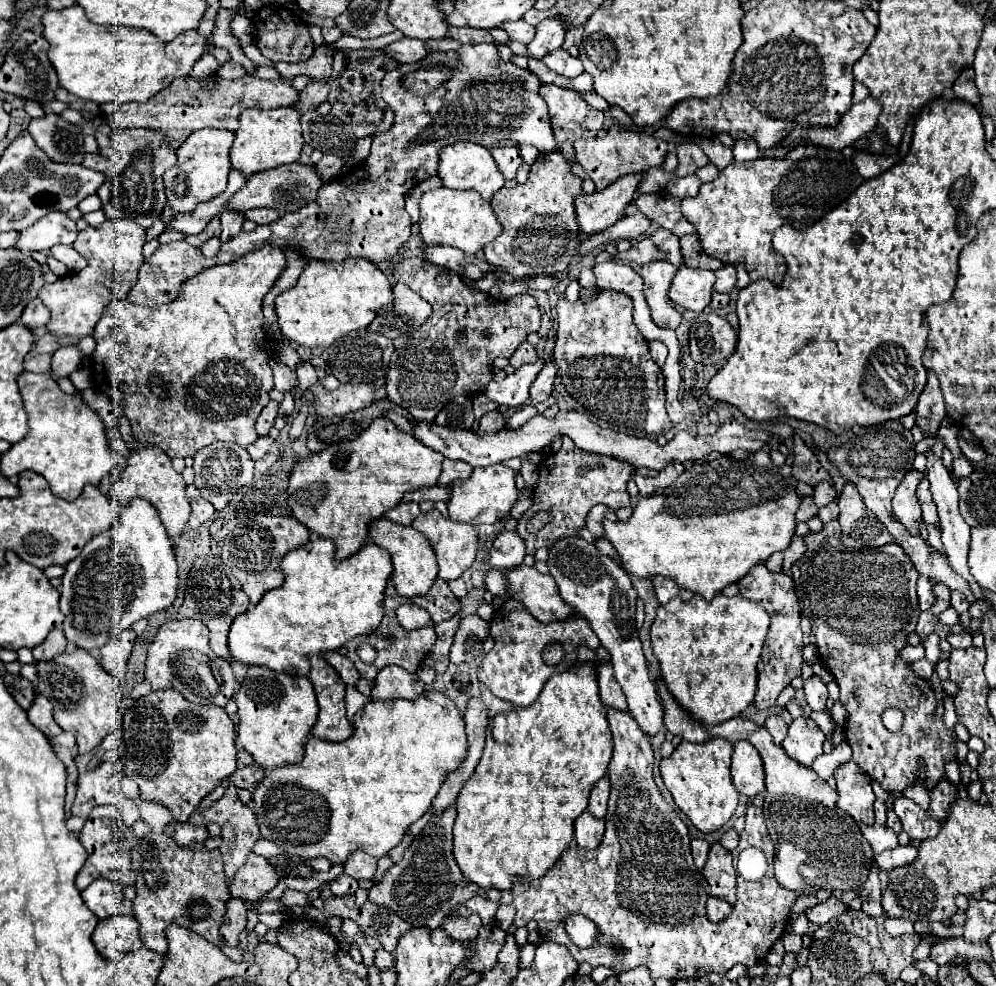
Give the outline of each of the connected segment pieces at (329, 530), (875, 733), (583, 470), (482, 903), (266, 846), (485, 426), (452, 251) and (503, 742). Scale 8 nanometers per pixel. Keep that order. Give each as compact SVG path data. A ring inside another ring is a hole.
M375 418L371 426L353 442L329 446L323 452L311 454L299 460L289 478L289 508L293 516L303 522L309 530L317 532L321 538L329 538L335 542L339 560L353 556L369 538L369 522L381 518L387 510L395 508L403 494L409 490L419 490L425 486L435 486L441 474L441 454L429 450L425 444L417 442L411 434L399 430L385 418Z
M837 520L825 524L825 528L823 528L819 534L807 534L807 536L805 536L807 552L805 552L805 556L801 558L801 562L797 562L797 564L791 568L791 576L793 576L793 580L795 580L795 590L797 590L797 598L799 598L799 604L801 604L801 614L809 618L811 630L813 630L813 634L815 634L815 638L817 638L819 658L821 658L823 664L833 672L835 682L837 682L837 686L839 686L839 690L841 690L841 704L847 708L845 738L847 738L847 742L849 742L849 746L851 746L851 750L853 750L853 762L857 762L859 768L865 770L865 774L869 774L873 780L877 780L877 782L881 784L883 790L887 790L887 792L903 792L907 786L913 786L913 784L919 780L919 762L923 760L923 762L925 762L925 786L927 786L927 788L929 788L929 786L935 786L937 780L941 780L941 778L945 776L945 762L951 762L951 760L955 760L955 756L957 756L957 750L955 750L955 732L947 730L947 728L943 726L943 720L935 716L935 710L937 710L937 704L939 704L939 702L937 702L937 698L935 698L935 692L933 692L931 684L929 684L927 680L919 678L919 676L911 670L911 666L909 666L907 662L901 660L901 654L899 654L899 652L907 646L907 636L909 636L911 632L915 632L915 626L917 626L917 620L919 620L919 614L921 614L919 604L917 604L917 592L915 592L915 582L917 582L919 574L917 574L917 570L913 568L913 562L909 562L909 556L907 556L899 546L895 546L895 542L885 544L885 546L881 546L879 550L873 550L873 548L871 548L871 550L869 550L869 548L865 548L865 550L849 550L849 548L843 546L843 542L841 542L839 536L841 536L841 528L839 528L839 522L837 522ZM891 706L903 710L903 714L905 714L905 724L903 724L903 728L899 730L899 734L889 732L889 730L883 726L883 722L881 722L881 714L883 714L887 708L891 708Z
M565 435L562 436L561 450L550 457L555 462L555 466L552 468L552 462L547 463L547 457L539 464L540 477L537 488L533 492L533 506L517 522L517 532L521 534L521 538L527 546L527 554L535 554L543 546L549 548L549 546L553 546L553 542L557 542L563 536L577 536L579 530L585 526L589 508L595 504L605 504L611 510L629 506L627 482L635 474L635 466L629 466L629 462L617 462L615 458L589 454L589 452L577 448ZM539 510L557 512L557 520L551 520L545 530L529 534L525 530L525 524Z
M475 896L475 898L471 898L469 902L465 902L465 904L461 904L459 908L455 908L455 910L453 910L453 916L463 916L463 918L467 918L467 916L471 916L471 914L479 914L481 920L483 920L483 924L491 924L493 918L495 918L497 906L499 906L497 902L491 902L491 900L483 898L483 896Z
M261 838L261 840L253 846L253 852L259 854L259 856L263 856L263 858L267 858L267 860L271 860L271 858L275 858L275 856L281 854L281 850L279 850L273 842L269 842L269 840L265 840L265 838Z
M499 410L495 412L487 412L477 426L477 434L495 434L497 430L501 430L505 426L505 418Z
M427 246L427 260L431 264L457 272L459 276L469 276L471 280L479 280L485 274L493 272L493 266L487 260L469 256L457 248L449 248L449 246Z
M577 664L567 672L553 674L531 706L495 716L487 740L473 776L457 796L453 856L467 882L475 882L485 890L511 890L517 876L523 880L541 878L557 862L573 840L575 818L587 810L591 786L607 774L613 742L593 664Z

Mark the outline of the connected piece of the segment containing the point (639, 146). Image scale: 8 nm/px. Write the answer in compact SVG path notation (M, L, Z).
M607 130L607 132L599 132L597 138L593 140L575 140L573 142L575 154L579 164L587 170L589 178L595 182L597 190L607 188L609 184L613 184L617 178L625 176L625 174L637 174L637 172L645 172L653 166L661 166L667 154L667 142L665 140L657 140L653 136L645 136L643 140L639 140L639 132L633 130Z

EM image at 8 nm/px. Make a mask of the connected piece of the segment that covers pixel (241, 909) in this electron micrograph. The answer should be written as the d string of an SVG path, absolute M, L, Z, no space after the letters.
M231 898L227 902L227 912L223 924L219 926L221 942L227 946L239 946L239 934L245 930L247 924L247 908L241 898Z

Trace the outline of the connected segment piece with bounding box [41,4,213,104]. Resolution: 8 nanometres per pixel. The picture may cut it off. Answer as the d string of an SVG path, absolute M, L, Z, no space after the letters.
M79 4L63 8L63 10L49 10L43 14L41 22L43 22L43 36L51 44L49 60L55 68L57 76L59 76L59 84L65 90L69 90L71 94L75 94L83 100L93 100L97 104L105 104L105 102L113 102L113 104L147 102L157 92L161 92L165 86L169 86L169 82L173 82L175 78L187 76L203 52L213 52L213 46L207 46L207 42L205 42L207 38L203 38L197 30L179 34L173 42L163 44L157 36L153 36L147 30L93 24L91 20L87 20L85 10L81 10Z

